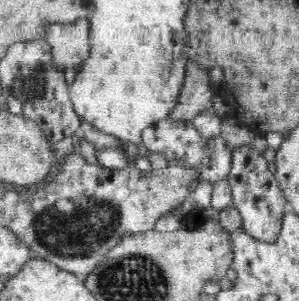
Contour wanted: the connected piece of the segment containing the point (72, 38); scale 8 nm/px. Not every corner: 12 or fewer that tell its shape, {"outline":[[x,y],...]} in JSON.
{"outline":[[89,21],[53,23],[40,39],[64,73],[89,57]]}

